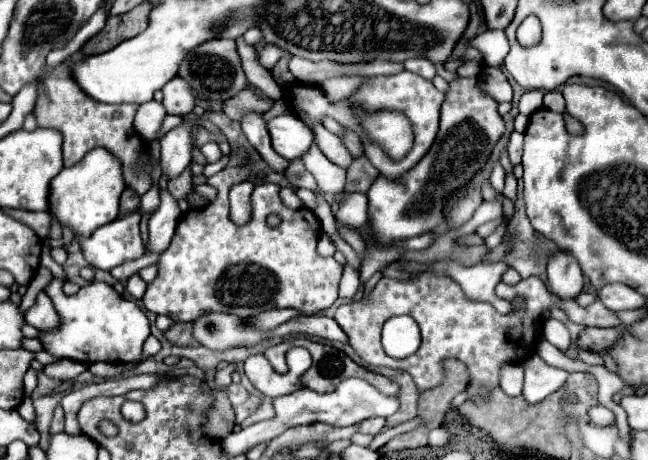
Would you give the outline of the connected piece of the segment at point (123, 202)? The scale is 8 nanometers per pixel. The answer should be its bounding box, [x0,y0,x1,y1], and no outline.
[120,188,140,216]

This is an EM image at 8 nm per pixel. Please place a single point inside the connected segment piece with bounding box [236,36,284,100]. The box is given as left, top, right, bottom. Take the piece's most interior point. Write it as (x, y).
(257, 76)

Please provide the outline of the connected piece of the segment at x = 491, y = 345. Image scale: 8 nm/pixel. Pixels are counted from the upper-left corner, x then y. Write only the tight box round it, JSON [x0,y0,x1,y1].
[336,272,622,398]

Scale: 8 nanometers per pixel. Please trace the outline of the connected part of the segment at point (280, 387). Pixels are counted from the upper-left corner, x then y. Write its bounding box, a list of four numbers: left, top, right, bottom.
[243,348,312,398]

